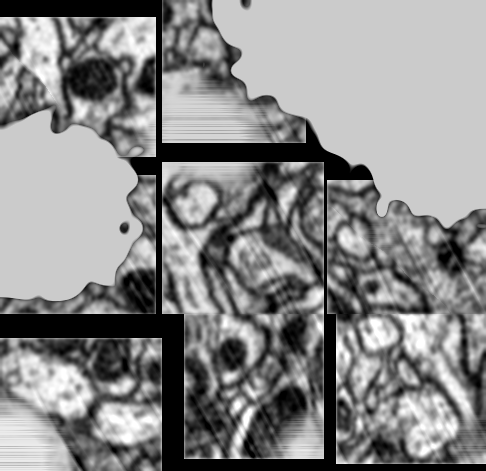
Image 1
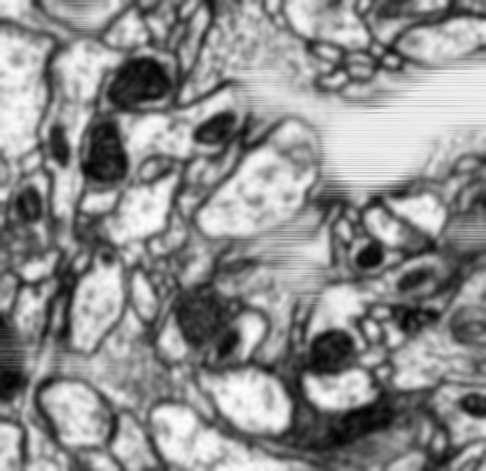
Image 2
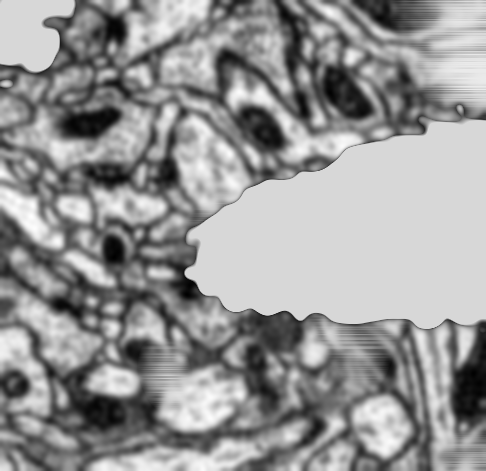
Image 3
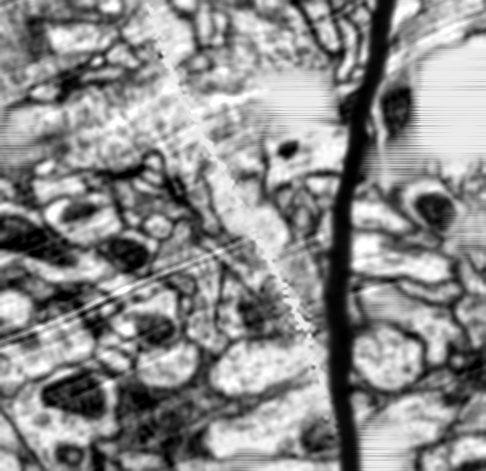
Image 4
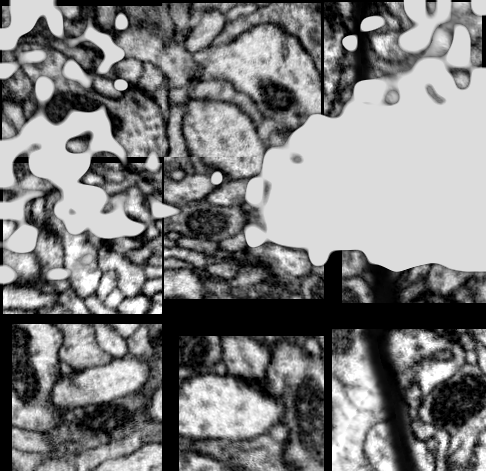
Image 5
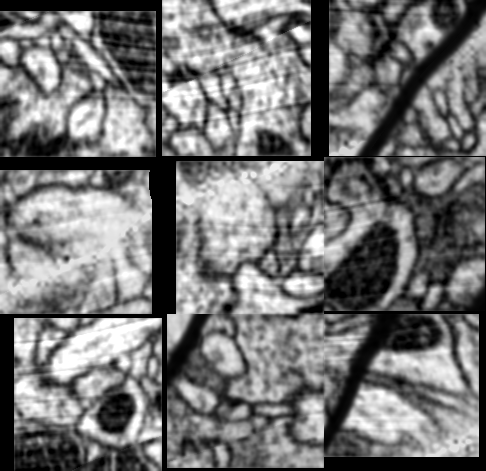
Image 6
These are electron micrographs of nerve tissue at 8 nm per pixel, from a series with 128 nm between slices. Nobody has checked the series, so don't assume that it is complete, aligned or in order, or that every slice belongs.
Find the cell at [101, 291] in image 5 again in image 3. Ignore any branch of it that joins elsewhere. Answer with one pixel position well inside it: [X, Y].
[89, 318]

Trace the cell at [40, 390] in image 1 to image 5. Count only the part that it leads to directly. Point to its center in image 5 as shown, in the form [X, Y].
[221, 408]

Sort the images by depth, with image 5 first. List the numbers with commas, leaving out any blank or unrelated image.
5, 3, 2, 4, 6, 1

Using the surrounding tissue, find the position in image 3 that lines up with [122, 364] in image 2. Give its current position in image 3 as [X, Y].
[361, 363]

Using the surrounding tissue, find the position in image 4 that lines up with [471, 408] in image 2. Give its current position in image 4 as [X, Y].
[43, 401]

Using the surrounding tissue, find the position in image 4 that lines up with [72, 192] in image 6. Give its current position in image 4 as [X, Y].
[461, 436]

